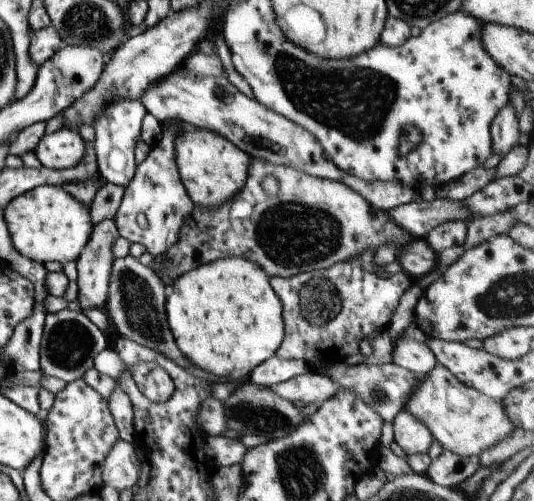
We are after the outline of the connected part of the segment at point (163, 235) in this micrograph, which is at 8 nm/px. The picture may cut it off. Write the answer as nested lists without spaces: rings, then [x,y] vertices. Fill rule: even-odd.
[[[163,123],[162,136],[152,147],[150,154],[137,166],[135,177],[124,190],[114,222],[118,234],[129,243],[140,243],[153,256],[165,253],[180,236],[184,219],[191,215],[194,204],[183,186],[176,166],[174,141],[183,132],[170,123]]]

